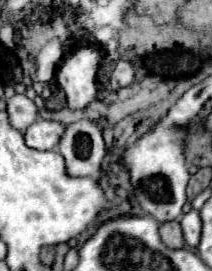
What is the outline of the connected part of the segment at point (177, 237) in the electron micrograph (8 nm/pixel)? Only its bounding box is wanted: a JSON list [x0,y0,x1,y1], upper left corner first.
[159,220,185,248]

